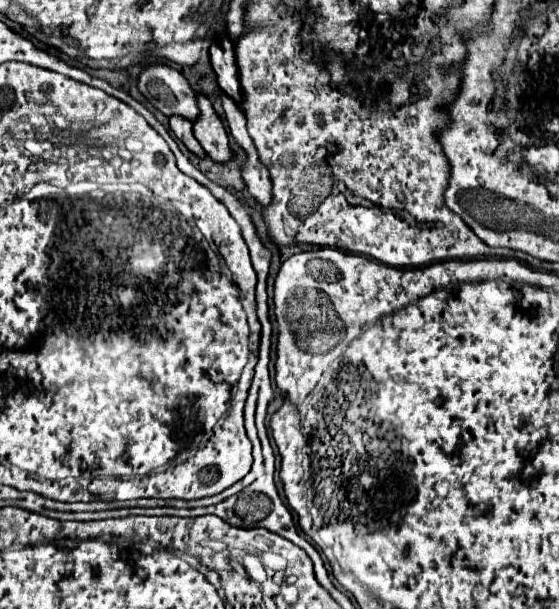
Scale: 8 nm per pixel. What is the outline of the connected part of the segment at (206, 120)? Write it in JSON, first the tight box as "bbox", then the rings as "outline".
{"bbox":[193,92,231,162],"outline":[[[197,92],[197,104],[201,110],[201,118],[193,122],[193,134],[207,152],[209,158],[215,162],[227,162],[231,156],[229,150],[229,136],[225,136],[225,126],[221,118],[215,114],[209,98]]]}

